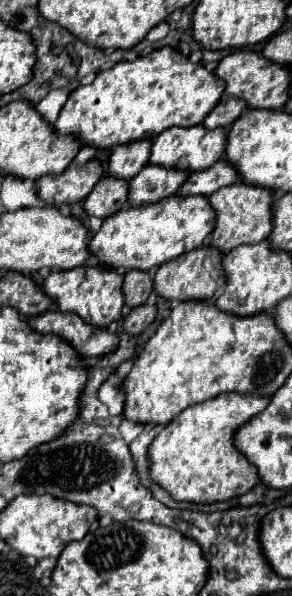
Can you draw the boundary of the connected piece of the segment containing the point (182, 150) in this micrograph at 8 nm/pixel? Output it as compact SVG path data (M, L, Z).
M202 126L170 128L170 130L164 130L152 142L148 164L164 166L164 168L176 168L182 172L200 172L200 170L210 168L214 162L218 162L222 158L224 140L226 140L226 132L218 130L218 128L216 130L204 130Z

